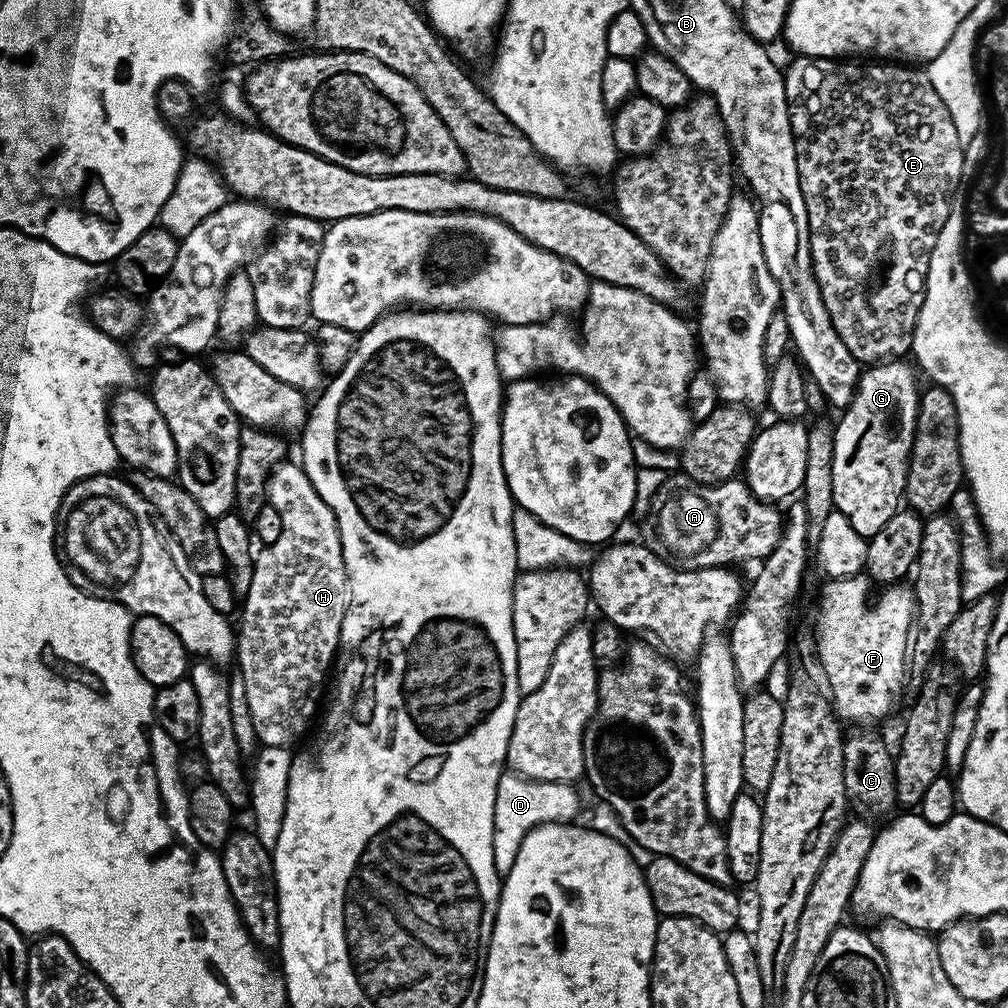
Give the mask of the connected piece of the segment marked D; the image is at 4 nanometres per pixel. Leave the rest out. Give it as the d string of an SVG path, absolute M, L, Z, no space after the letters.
M513 772L500 776L495 790L494 806L494 864L501 876L510 872L518 849L530 829L540 824L571 823L580 810L580 798L567 781L528 780Z

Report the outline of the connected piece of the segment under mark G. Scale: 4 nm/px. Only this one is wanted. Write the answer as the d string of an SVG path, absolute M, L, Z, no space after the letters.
M893 358L865 367L852 401L843 409L844 417L834 424L832 507L846 514L850 526L866 538L878 534L893 514L901 511L904 500L922 391L921 385L916 385L917 369L904 363L908 362Z

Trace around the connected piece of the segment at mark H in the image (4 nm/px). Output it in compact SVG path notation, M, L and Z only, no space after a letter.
M289 462L281 463L280 467L275 468L268 478L266 500L267 503L274 506L274 510L278 510L278 514L282 514L282 534L278 534L278 542L267 545L267 547L263 549L264 556L257 555L255 557L252 566L250 590L242 597L242 611L239 613L239 616L241 615L240 628L238 624L238 631L236 632L236 650L234 653L235 663L240 663L238 674L246 686L246 706L250 706L250 718L254 722L256 739L261 745L268 745L270 747L294 745L293 743L295 740L307 730L308 723L310 723L312 719L312 723L317 719L318 705L322 700L322 692L320 696L319 684L323 682L324 675L326 675L326 680L330 669L333 667L334 661L337 659L340 646L340 631L342 630L342 622L346 618L346 610L348 609L348 575L346 574L346 566L344 565L340 531L336 525L334 514L330 510L330 506L326 506L326 502L322 502L318 490L314 490L314 486L310 482L310 478L304 473L303 467L301 467L299 463L288 463Z

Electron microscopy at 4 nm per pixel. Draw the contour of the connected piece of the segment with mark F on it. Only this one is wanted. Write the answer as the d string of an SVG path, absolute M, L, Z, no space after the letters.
M867 575L851 576L841 580L828 580L825 588L820 592L820 601L816 604L816 656L820 659L820 668L824 671L824 676L828 679L827 691L830 693L830 703L839 719L847 722L853 720L856 726L872 726L875 720L884 720L892 712L892 707L896 704L896 699L900 696L900 691L904 688L904 672L906 676L906 661L910 656L910 633L914 628L914 617L916 615L916 598L911 587L904 588L903 583L893 584L885 587L884 592L873 602L868 597L870 581Z

